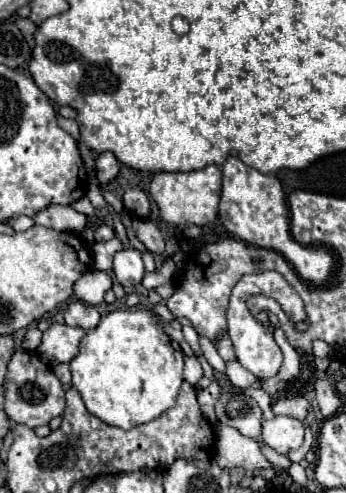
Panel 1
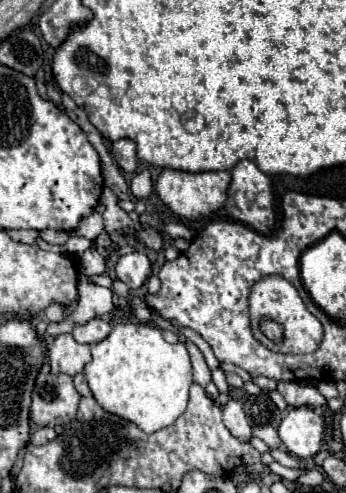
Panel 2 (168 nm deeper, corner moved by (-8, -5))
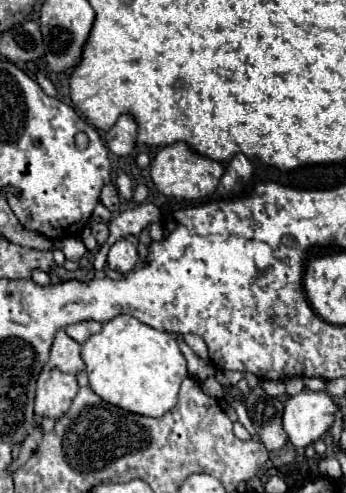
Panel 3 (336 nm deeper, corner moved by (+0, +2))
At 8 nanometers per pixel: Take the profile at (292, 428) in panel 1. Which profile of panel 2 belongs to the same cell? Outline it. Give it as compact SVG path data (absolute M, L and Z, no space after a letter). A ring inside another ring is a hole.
M308 406L290 408L282 418L278 434L288 452L292 452L302 460L314 458L322 448L324 418L320 412Z

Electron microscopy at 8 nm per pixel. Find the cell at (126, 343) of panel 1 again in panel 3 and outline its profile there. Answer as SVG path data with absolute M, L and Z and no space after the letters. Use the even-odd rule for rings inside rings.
M118 315L112 321L102 325L102 331L92 335L86 343L82 343L82 359L86 363L86 373L90 381L90 389L102 397L104 401L128 409L130 413L146 415L146 417L162 417L166 411L170 411L178 401L178 389L186 373L186 359L180 353L180 347L172 335L166 331L158 331L150 325L140 323L138 319L130 315Z

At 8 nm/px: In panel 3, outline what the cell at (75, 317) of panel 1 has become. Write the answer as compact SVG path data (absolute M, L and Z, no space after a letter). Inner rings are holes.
M80 321L80 323L74 323L74 325L68 325L66 327L66 333L78 341L78 343L84 343L90 335L98 333L102 329L102 325L98 321Z

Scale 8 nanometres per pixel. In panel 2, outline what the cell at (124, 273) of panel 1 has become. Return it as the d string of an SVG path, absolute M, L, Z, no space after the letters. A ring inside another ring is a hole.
M140 250L120 256L120 260L116 264L116 278L122 280L130 290L140 288L148 280L150 274L152 274L150 262L148 262L146 254Z

